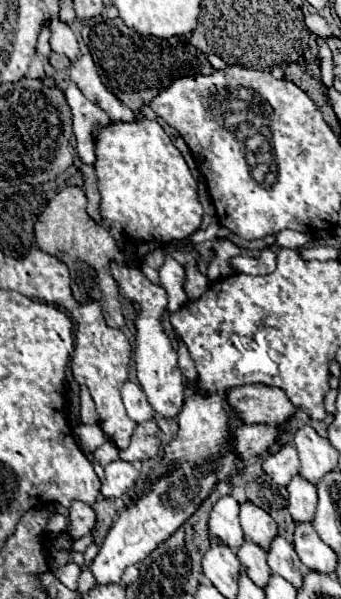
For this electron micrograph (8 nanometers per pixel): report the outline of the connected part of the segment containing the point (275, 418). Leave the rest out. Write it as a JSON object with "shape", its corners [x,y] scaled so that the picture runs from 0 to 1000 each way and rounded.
{"shape":[[[768,639],[674,649],[669,673],[710,706],[827,710],[874,686],[821,646],[780,646]]]}

